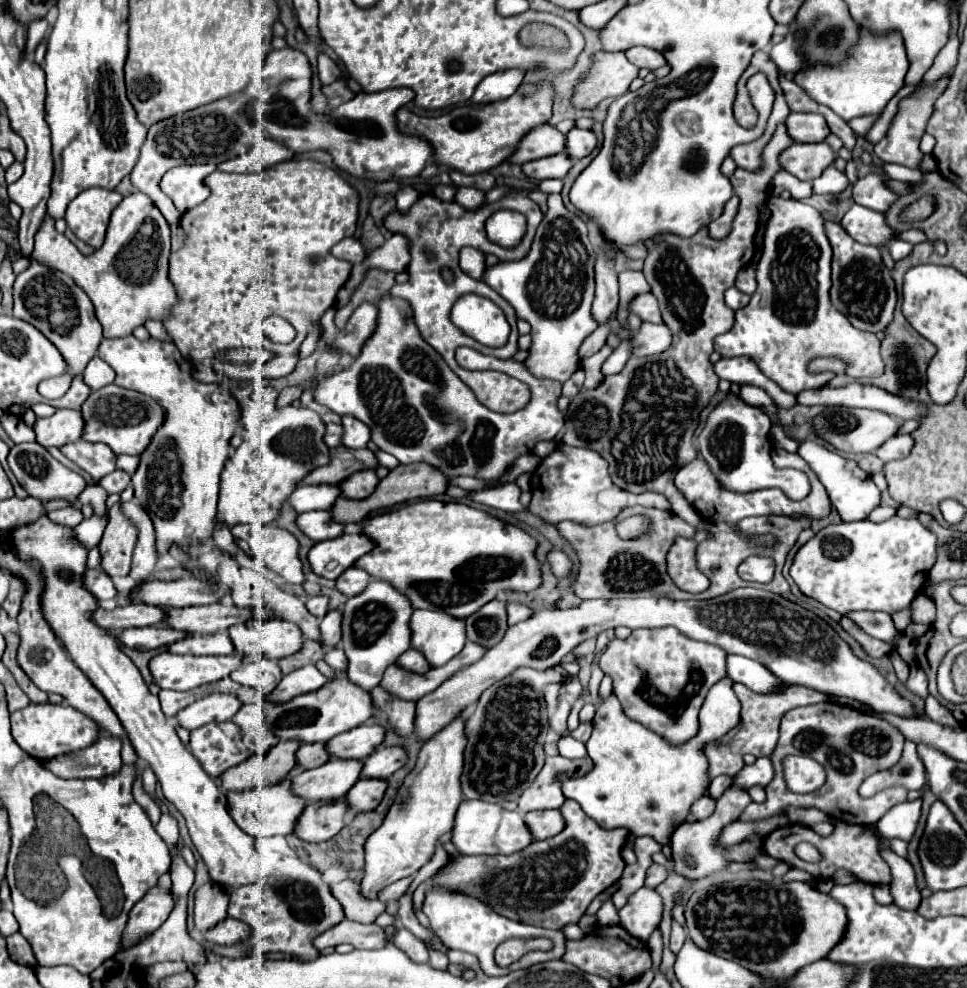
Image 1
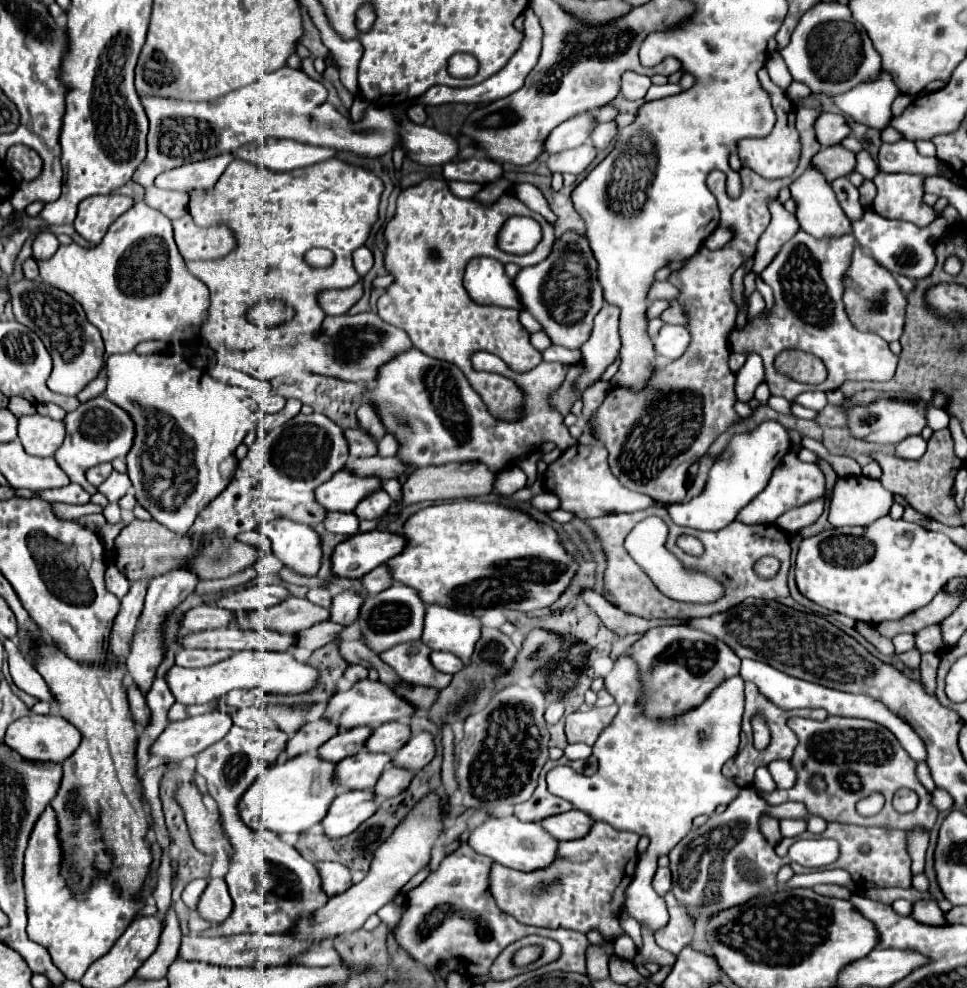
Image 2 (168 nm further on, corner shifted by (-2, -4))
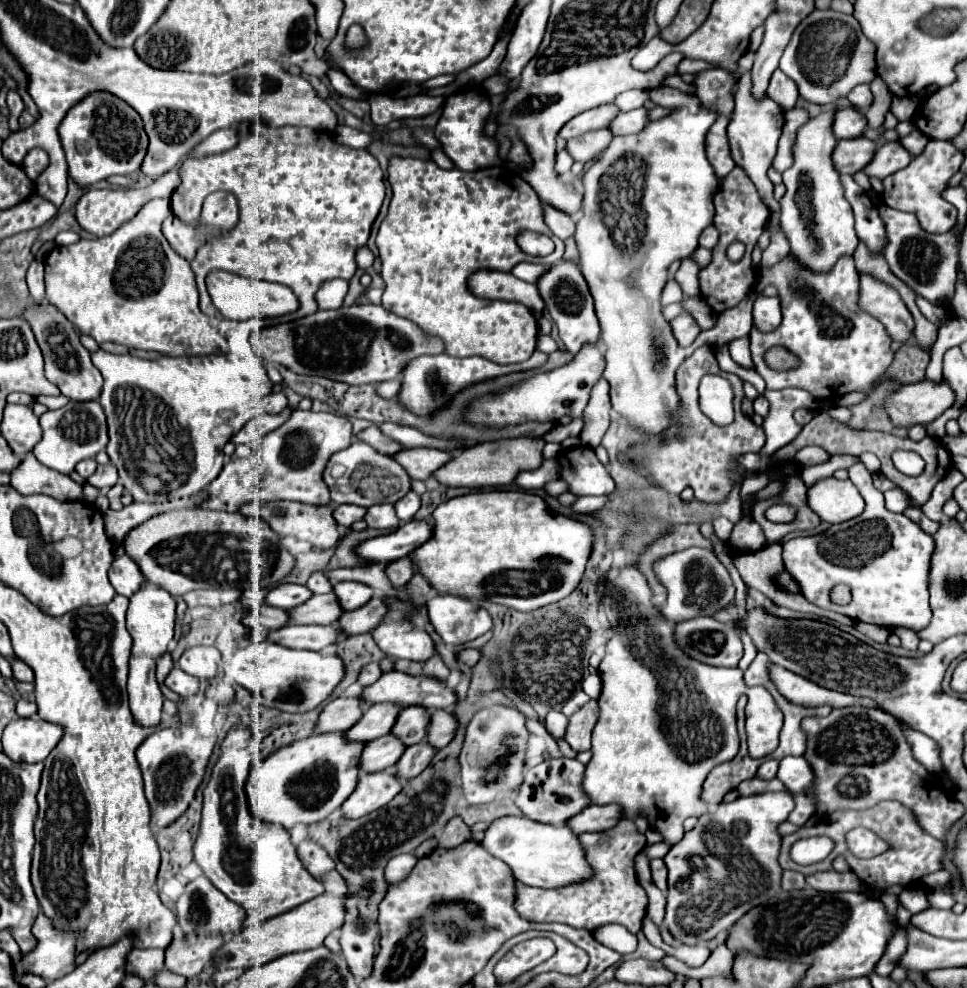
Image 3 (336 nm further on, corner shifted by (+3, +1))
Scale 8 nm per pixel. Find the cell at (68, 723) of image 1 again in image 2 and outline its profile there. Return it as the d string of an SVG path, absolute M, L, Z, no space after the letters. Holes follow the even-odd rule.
M29 714L25 718L15 720L15 724L9 726L5 744L9 748L13 748L15 752L19 752L25 760L31 760L31 762L63 762L81 744L81 732L73 724L69 724L67 720L63 720L59 716Z

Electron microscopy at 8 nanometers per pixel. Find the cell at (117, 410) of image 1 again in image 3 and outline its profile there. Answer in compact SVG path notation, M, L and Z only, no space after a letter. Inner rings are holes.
M70 401L56 411L46 411L40 417L40 423L44 437L38 447L34 447L34 455L42 465L52 467L64 475L70 475L82 459L96 457L108 445L108 423L98 401Z

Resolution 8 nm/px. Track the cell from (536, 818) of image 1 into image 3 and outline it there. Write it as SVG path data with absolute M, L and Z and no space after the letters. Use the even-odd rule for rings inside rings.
M588 805L584 811L578 815L570 817L566 825L576 833L586 833L586 831L606 831L618 823L622 813L614 805Z

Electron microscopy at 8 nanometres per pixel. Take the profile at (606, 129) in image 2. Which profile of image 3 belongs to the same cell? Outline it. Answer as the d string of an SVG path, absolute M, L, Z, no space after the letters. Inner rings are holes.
M640 107L640 109L634 109L634 111L628 111L628 113L618 113L608 129L612 131L612 135L628 135L628 133L638 133L644 125L646 125L648 117L646 117L646 109Z

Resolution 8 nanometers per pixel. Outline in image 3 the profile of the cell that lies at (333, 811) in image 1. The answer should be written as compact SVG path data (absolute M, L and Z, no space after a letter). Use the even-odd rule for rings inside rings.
M392 771L370 773L370 775L360 773L354 793L340 807L342 817L346 819L364 817L390 803L400 793L400 789L402 789L402 783L394 779Z

